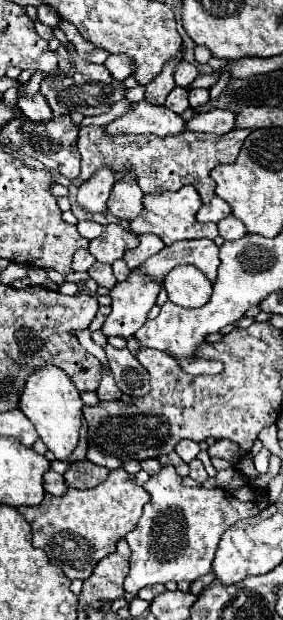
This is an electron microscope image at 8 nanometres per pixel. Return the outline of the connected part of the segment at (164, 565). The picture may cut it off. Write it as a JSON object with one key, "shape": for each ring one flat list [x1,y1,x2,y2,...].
{"shape":[[172,464,162,466,156,476,150,476,144,488,150,494,150,500,144,506,138,526,126,536,132,558,130,574,124,580,124,590,132,596,136,596,140,588,150,584,166,584,170,580,194,582,200,576,208,574,212,570,214,552,222,534,238,520,260,514,256,502,240,502,234,494,222,488,208,490,202,486,184,486,184,478]]}

